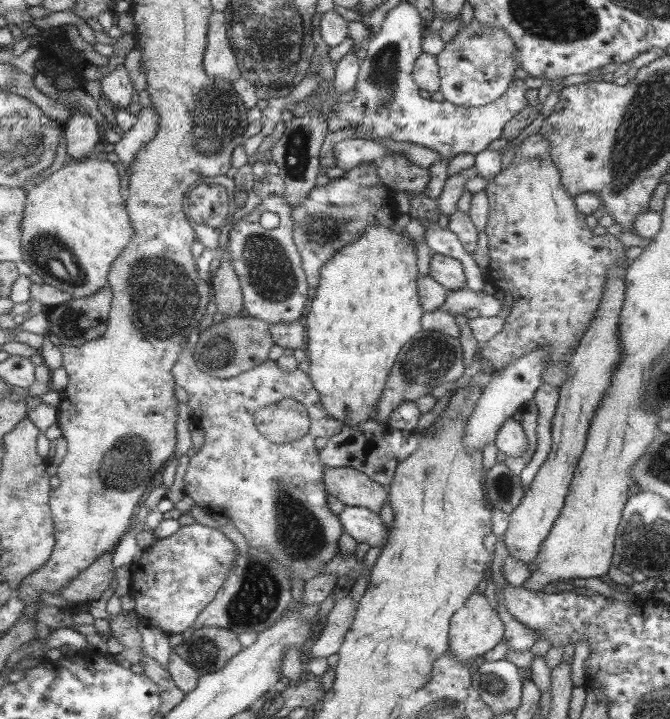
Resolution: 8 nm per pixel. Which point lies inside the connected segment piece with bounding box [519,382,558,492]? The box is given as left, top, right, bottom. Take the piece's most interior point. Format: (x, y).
(545, 397)

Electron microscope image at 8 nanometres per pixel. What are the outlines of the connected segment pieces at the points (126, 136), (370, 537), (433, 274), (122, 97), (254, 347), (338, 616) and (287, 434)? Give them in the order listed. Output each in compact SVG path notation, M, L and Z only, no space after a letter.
M150 103L137 113L136 124L133 124L127 132L123 132L121 138L113 144L113 152L125 166L125 174L129 175L129 166L134 161L135 154L143 148L157 132L157 114Z
M344 506L338 515L343 531L353 540L367 544L369 548L385 546L390 537L380 517L374 511L359 506Z
M432 253L428 269L428 275L449 292L466 285L465 271L457 259Z
M121 65L116 66L103 76L97 89L103 99L114 108L126 109L127 104L131 102L133 86L131 86L131 80Z
M242 315L225 317L217 327L207 328L198 334L193 359L201 371L217 378L231 378L267 360L267 352L273 344L269 324L264 320Z
M348 595L334 602L311 646L311 659L327 658L339 650L357 608L358 603L353 602Z
M291 397L263 405L263 408L255 412L254 422L273 445L299 440L309 428L306 407Z

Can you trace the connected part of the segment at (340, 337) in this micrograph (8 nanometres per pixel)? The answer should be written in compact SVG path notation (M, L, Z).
M369 225L363 236L343 246L323 265L321 280L313 289L311 306L303 318L307 327L304 350L309 361L308 377L319 393L323 409L342 425L357 426L357 423L372 420L375 405L382 396L383 388L386 388L403 345L421 332L422 305L418 295L416 252L407 245L403 233L383 225Z

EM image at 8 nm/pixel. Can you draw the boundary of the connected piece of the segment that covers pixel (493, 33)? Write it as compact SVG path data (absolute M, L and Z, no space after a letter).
M471 19L471 23L457 31L453 36L453 40L444 44L443 50L436 55L438 63L438 76L441 79L439 92L443 95L443 100L461 107L481 107L490 105L503 96L507 88L512 84L514 78L513 73L517 68L518 62L515 61L515 48L511 43L510 36L500 29L483 29L478 26L475 20Z

